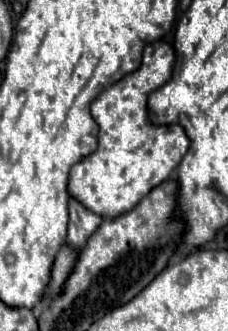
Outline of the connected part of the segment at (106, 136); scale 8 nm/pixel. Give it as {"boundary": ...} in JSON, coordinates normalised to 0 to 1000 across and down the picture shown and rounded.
{"boundary":[[[732,124],[654,130],[618,202],[478,257],[408,311],[399,347],[434,378],[434,444],[311,505],[303,589],[452,656],[575,637],[671,565],[759,535],[829,450],[829,414],[794,378],[671,378],[645,341],[645,293],[750,233],[768,148]]]}

